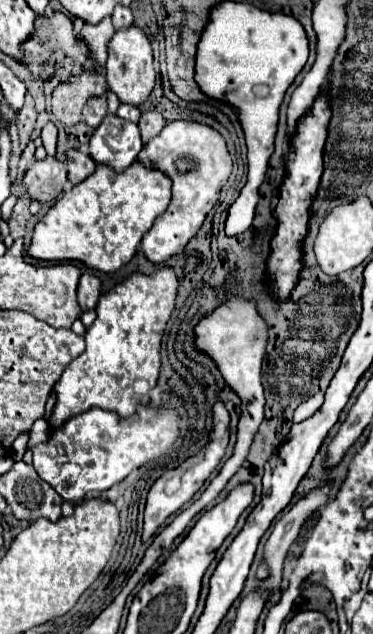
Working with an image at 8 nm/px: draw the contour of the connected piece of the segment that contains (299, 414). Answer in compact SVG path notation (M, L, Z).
M316 393L316 395L312 395L308 401L304 401L304 403L294 411L294 423L300 423L300 421L312 417L312 415L320 409L322 403L324 403L324 393Z

